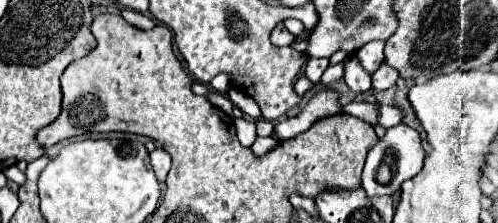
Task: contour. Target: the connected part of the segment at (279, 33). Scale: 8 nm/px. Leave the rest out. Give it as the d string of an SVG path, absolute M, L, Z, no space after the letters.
M279 22L273 33L271 33L271 43L277 45L277 47L281 47L281 45L293 45L295 43L295 35L286 30L283 22Z

